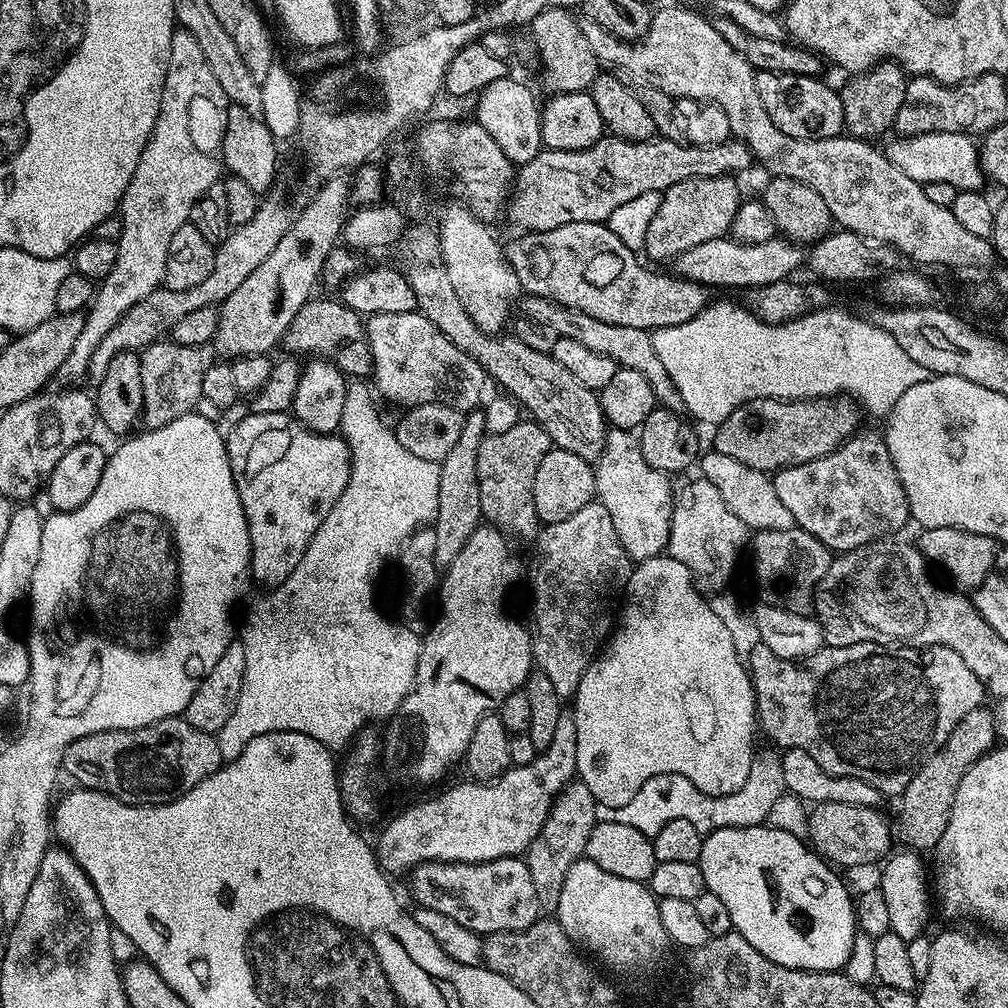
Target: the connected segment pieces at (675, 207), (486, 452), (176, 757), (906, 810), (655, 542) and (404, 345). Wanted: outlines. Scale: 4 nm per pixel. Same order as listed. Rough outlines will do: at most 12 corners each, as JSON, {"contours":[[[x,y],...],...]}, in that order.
{"contours":[[[731,175],[674,182],[642,239],[675,261],[724,236],[742,203]],[[521,419],[478,446],[481,517],[535,541],[538,462],[554,447]],[[180,716],[70,742],[63,771],[127,804],[169,804],[222,767]],[[970,710],[898,797],[898,836],[935,849],[960,779],[998,740]],[[609,427],[596,500],[633,562],[668,547],[669,473]],[[425,316],[367,317],[375,391],[463,414],[484,368]]]}

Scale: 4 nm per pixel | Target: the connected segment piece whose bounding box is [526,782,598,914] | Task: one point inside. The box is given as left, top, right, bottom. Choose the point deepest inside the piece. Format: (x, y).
(562, 841)

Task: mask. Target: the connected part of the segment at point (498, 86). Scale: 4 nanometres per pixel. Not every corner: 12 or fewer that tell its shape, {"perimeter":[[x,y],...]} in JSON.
{"perimeter":[[520,80],[490,82],[474,119],[514,166],[544,148],[541,101]]}

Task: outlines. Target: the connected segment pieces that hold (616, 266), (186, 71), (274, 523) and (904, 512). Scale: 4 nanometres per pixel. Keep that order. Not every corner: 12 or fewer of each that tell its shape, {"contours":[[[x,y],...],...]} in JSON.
{"contours":[[[607,223],[520,234],[521,289],[598,322],[688,322],[705,289]],[[185,28],[120,199],[114,270],[58,376],[161,287],[174,233],[225,171],[230,101]],[[288,412],[226,432],[251,579],[294,574],[350,478]],[[857,430],[772,485],[836,554],[910,520],[879,431]]]}

